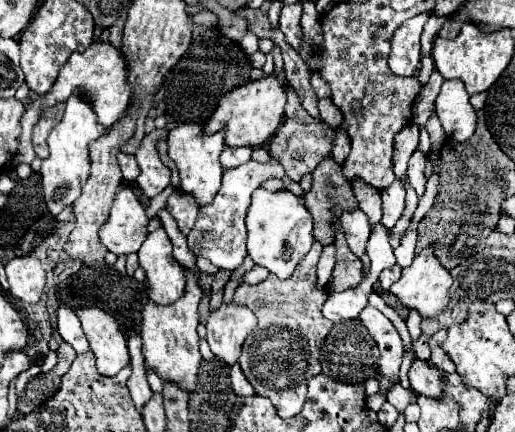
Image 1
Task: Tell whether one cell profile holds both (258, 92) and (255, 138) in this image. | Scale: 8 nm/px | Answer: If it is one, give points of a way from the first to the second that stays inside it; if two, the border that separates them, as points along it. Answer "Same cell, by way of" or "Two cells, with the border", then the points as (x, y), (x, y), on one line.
Same cell, by way of (258, 115)

